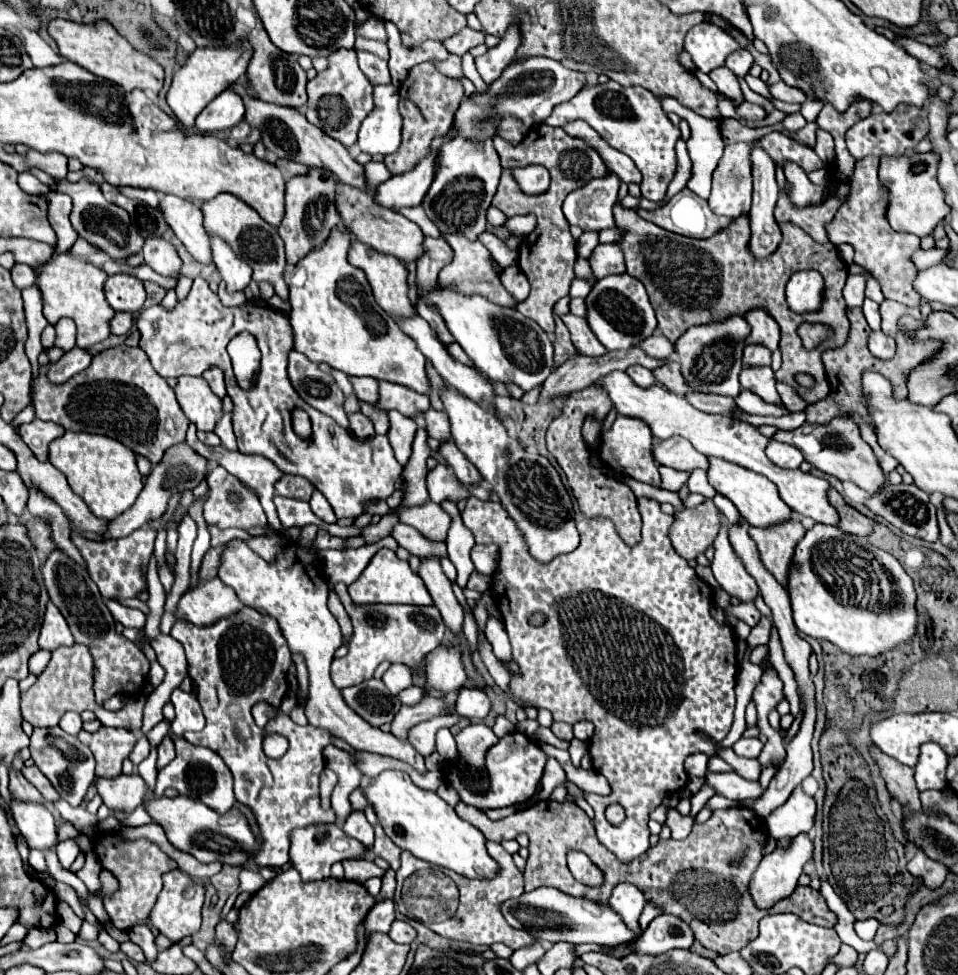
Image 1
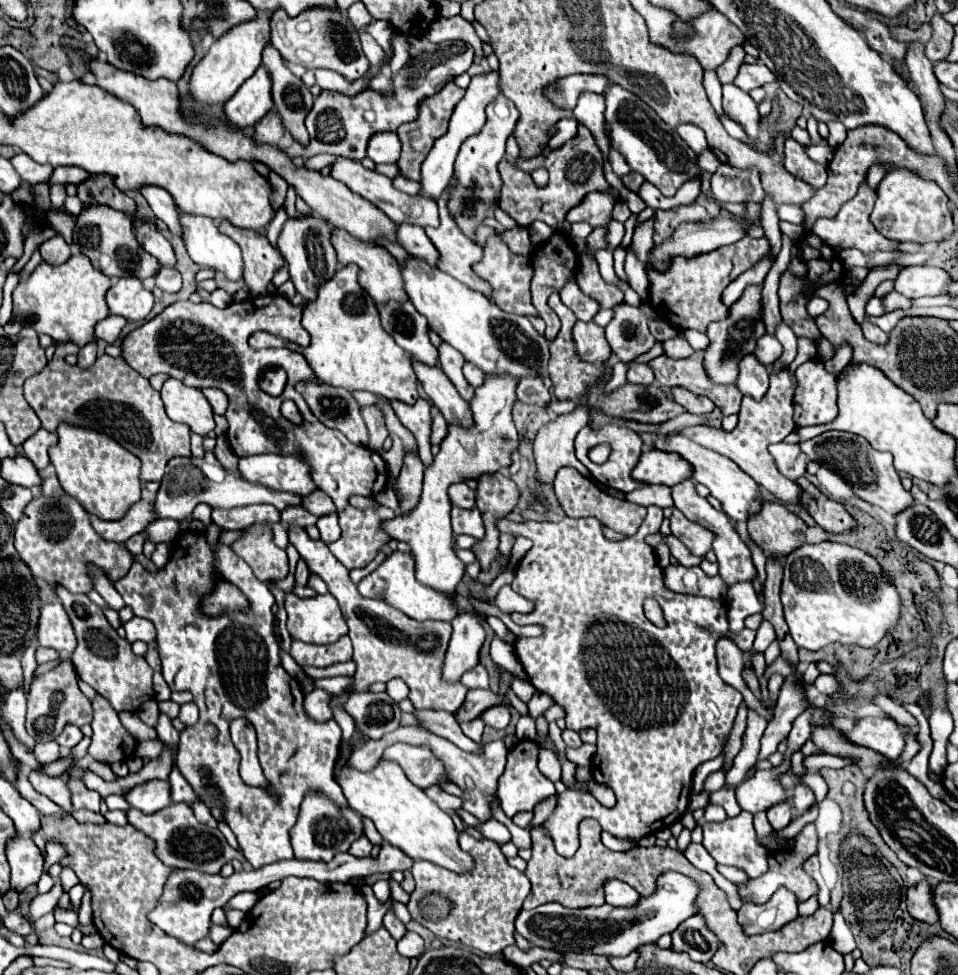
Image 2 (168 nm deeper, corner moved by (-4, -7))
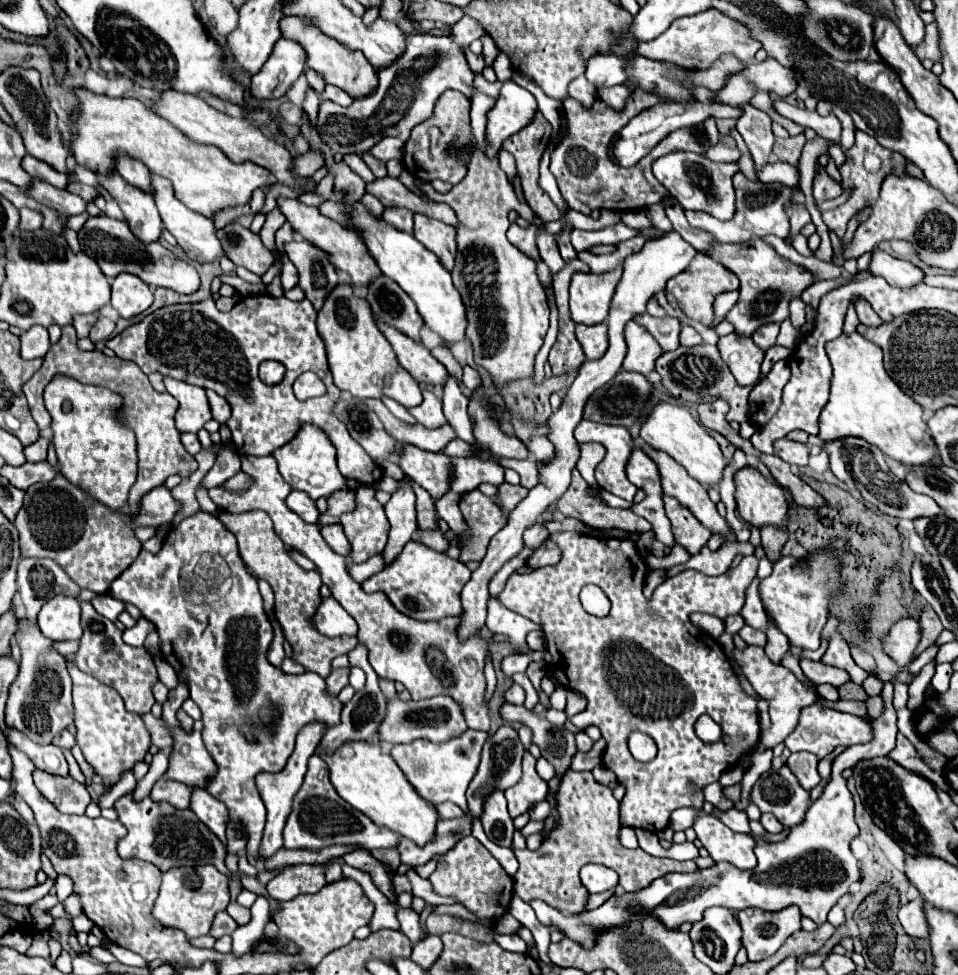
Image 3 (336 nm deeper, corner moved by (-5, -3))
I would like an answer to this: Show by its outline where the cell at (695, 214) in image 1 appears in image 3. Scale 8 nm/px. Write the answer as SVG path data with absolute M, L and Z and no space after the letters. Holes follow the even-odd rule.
M661 204L647 206L647 208L645 208L645 214L647 214L647 218L653 222L653 226L655 226L657 230L663 230L663 232L669 232L669 230L671 230L671 222L669 222L669 218L667 218L667 214L665 214L665 208L663 208Z

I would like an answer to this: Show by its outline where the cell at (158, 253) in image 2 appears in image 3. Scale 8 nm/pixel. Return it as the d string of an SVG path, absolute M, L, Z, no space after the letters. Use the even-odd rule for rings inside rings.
M99 174L101 186L117 200L125 222L141 242L157 242L161 236L161 216L151 194L127 184L119 174Z

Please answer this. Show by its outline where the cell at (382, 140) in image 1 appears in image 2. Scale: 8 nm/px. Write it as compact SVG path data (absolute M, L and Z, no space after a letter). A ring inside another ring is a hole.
M378 132L368 140L368 158L372 158L376 164L394 164L400 156L400 148L402 144L396 132Z

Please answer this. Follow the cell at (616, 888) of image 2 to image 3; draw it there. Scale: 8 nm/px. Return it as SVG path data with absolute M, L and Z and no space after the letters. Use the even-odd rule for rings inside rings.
M585 864L581 868L581 882L589 890L589 894L605 892L619 886L619 876L615 870L599 864Z

